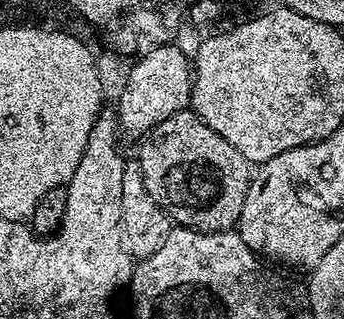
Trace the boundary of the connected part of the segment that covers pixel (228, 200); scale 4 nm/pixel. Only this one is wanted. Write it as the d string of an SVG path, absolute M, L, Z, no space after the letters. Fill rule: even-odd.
M182 111L171 115L171 119L163 119L163 123L140 138L139 145L139 160L147 195L159 203L174 226L200 233L227 233L238 224L251 180L251 162L243 159L243 155L239 155L239 151L235 151L235 147L231 147L223 135L211 131L211 127L207 127L207 123L203 123L196 113Z

